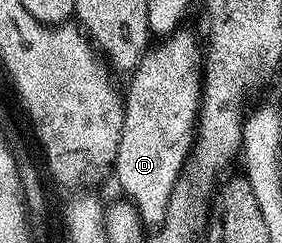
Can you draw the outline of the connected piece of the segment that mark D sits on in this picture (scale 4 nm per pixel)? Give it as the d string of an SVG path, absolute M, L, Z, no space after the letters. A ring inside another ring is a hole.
M182 30L171 31L147 50L129 76L130 88L124 91L124 125L113 174L116 179L118 175L119 185L130 193L128 195L135 201L142 218L154 225L161 223L166 216L170 194L194 145L198 109L202 105L204 51L201 46L198 48L198 39L192 32Z

